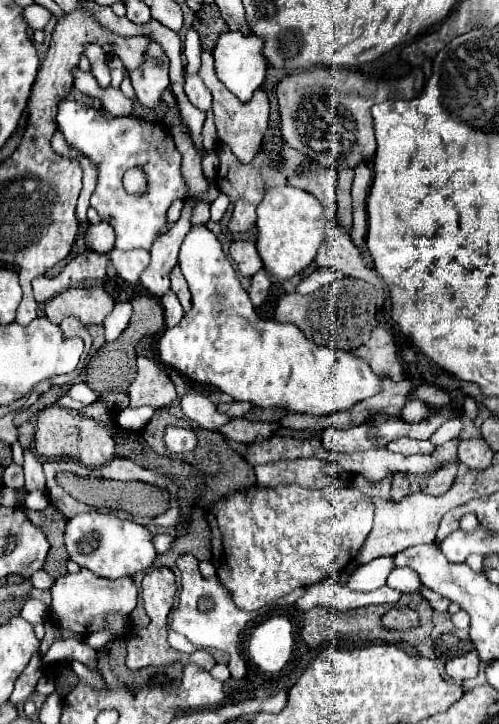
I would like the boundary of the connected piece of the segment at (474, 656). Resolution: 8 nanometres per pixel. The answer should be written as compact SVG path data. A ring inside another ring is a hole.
M472 650L472 652L468 652L460 658L454 658L454 660L446 662L446 674L448 674L448 678L452 678L456 682L464 682L468 678L478 676L478 666L480 666L478 652Z

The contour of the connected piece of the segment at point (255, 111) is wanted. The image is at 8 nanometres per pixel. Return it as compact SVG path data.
M210 50L202 52L202 66L200 66L200 76L206 82L206 86L210 88L214 100L212 100L212 112L214 112L214 122L218 128L218 136L220 142L230 146L230 150L234 152L234 156L242 162L248 164L252 162L252 158L256 156L264 132L268 128L268 114L270 114L270 106L268 106L268 96L264 94L264 90L254 92L252 100L242 104L236 96L232 96L232 92L218 80L218 76L214 76L214 58L210 58Z

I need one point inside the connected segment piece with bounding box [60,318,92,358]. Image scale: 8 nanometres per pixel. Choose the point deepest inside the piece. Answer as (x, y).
(72, 328)

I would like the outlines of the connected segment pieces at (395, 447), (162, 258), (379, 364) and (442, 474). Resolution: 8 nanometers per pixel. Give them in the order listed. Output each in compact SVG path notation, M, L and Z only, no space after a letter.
M410 438L392 440L390 444L386 444L386 448L390 452L400 452L400 454L432 454L434 452L434 444L430 440L422 442L422 440L410 440Z
M216 182L208 184L208 190L200 196L192 196L186 200L184 208L182 208L182 216L180 220L170 228L166 230L164 234L160 234L152 248L150 248L150 264L146 266L146 272L142 272L140 276L140 282L144 284L146 290L150 290L154 296L162 296L162 292L170 290L170 270L178 264L178 252L180 252L180 246L182 246L182 240L184 236L188 234L190 230L190 216L192 216L192 208L194 204L198 202L214 202L216 196L220 194L220 190L216 188Z
M376 326L372 332L372 338L364 346L352 350L352 354L362 358L364 362L368 362L372 372L378 376L388 376L396 382L406 378L402 362L398 360L396 342L394 342L392 334L388 330L384 330L382 326Z
M458 460L446 462L446 464L444 464L440 470L436 470L430 478L426 478L426 482L424 482L424 492L434 494L434 496L444 494L444 492L452 486L454 476L456 476L456 470L458 470Z

